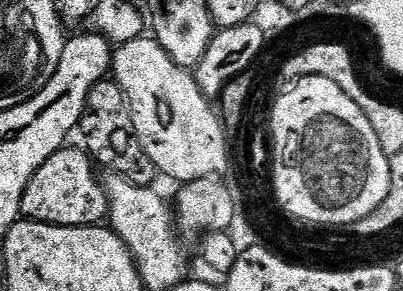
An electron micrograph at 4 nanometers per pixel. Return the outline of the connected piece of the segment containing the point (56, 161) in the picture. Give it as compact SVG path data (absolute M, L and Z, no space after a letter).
M66 146L51 154L51 158L39 166L31 182L27 182L21 203L24 219L64 228L92 228L108 217L109 193L105 191L104 183L100 179L97 181L98 169L89 153L77 148Z

